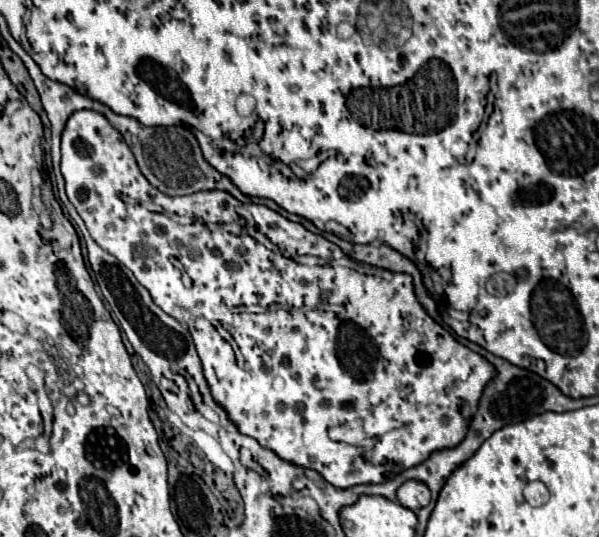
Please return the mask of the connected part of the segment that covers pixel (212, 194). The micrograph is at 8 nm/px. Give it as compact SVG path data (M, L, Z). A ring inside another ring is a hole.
M80 110L74 112L74 116L66 122L64 134L62 134L62 176L66 180L66 194L70 202L76 206L78 214L86 222L86 228L94 242L116 256L128 270L134 272L138 282L148 288L152 300L170 316L176 320L184 320L190 326L190 334L196 344L196 352L202 360L204 366L204 376L210 384L214 400L228 412L228 418L240 428L242 434L248 434L256 438L262 446L274 450L280 458L318 470L332 486L336 488L350 488L356 484L378 484L388 480L396 470L402 472L406 468L418 466L422 460L426 460L432 452L442 450L442 448L452 448L460 444L466 436L470 416L474 416L478 398L484 390L484 386L496 376L494 366L482 358L480 354L472 352L464 344L456 342L450 332L446 332L440 324L436 324L422 304L416 300L414 286L412 286L412 276L400 274L400 272L390 272L390 270L380 270L368 264L358 264L350 256L346 256L336 244L328 242L324 236L316 236L310 230L306 230L302 224L290 222L278 212L260 206L260 204L242 204L234 196L222 190L210 190L210 192L196 192L190 196L166 196L158 192L140 172L134 154L130 152L128 144L122 140L122 134L100 114L94 110ZM210 318L218 318L222 326L232 334L232 338L238 342L246 364L240 368L236 364L236 356L232 346L218 334L218 330L212 326ZM346 420L364 420L364 432L368 438L376 438L376 446L372 448L370 462L364 462L362 450L354 448L346 442L332 442L328 438L328 428L338 426Z

